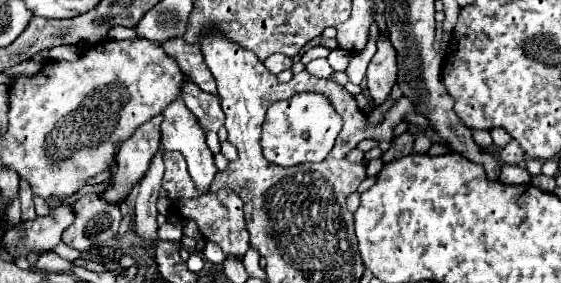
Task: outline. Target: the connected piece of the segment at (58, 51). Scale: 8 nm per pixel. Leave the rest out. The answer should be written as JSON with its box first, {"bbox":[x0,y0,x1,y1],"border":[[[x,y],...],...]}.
{"bbox":[50,44,80,60],"border":[[[62,44],[54,50],[50,50],[50,56],[56,56],[56,58],[62,58],[62,60],[76,60],[80,56],[80,50],[78,46],[68,46],[68,44]]]}

